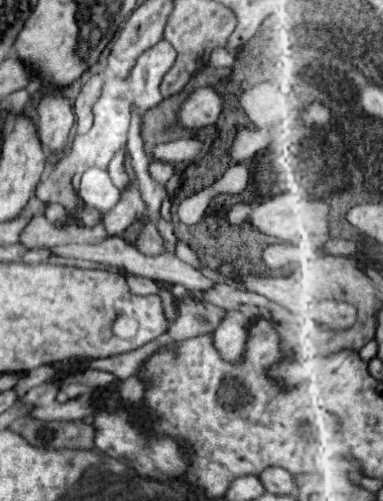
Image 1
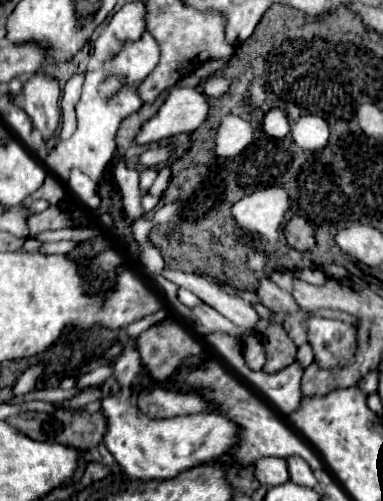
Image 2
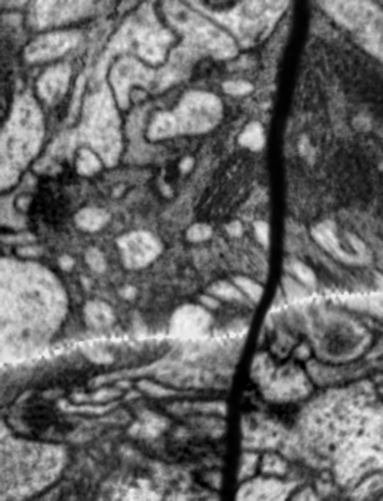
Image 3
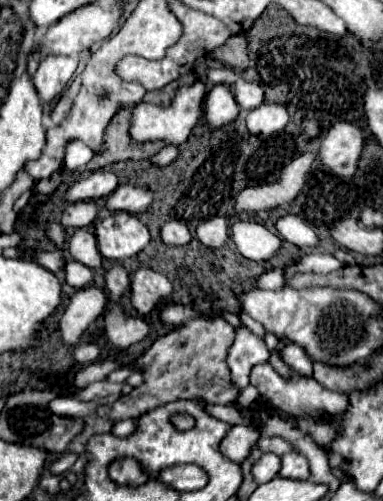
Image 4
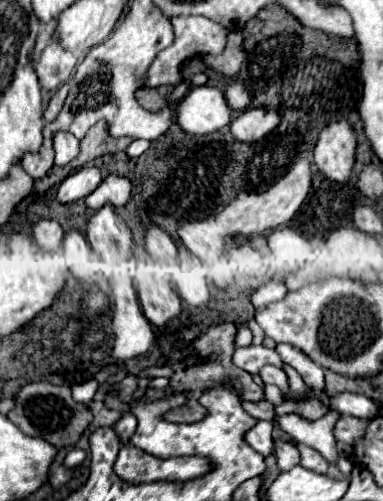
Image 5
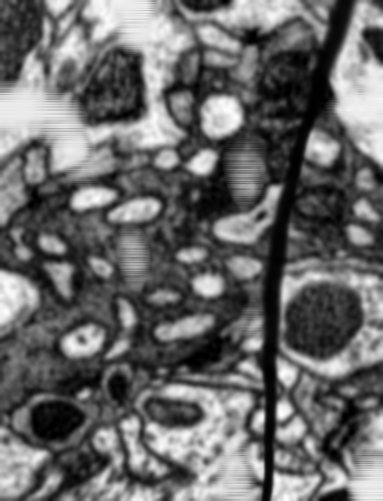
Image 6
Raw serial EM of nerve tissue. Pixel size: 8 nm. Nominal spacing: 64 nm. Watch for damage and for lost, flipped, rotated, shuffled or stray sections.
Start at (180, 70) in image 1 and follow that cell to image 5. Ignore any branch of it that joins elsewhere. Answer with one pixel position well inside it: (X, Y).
(193, 33)

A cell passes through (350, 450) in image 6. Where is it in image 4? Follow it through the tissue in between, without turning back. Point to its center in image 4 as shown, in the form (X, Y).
(375, 438)

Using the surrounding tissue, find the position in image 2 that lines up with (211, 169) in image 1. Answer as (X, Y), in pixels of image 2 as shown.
(199, 165)

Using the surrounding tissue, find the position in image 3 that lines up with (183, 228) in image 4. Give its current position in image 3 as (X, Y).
(200, 230)

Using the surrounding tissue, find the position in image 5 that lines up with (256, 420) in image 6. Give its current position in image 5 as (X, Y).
(258, 411)

